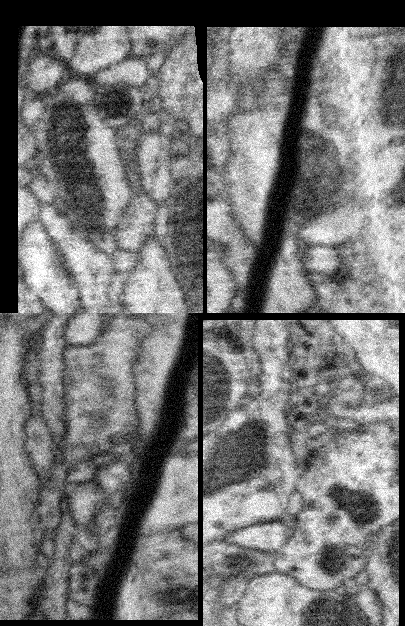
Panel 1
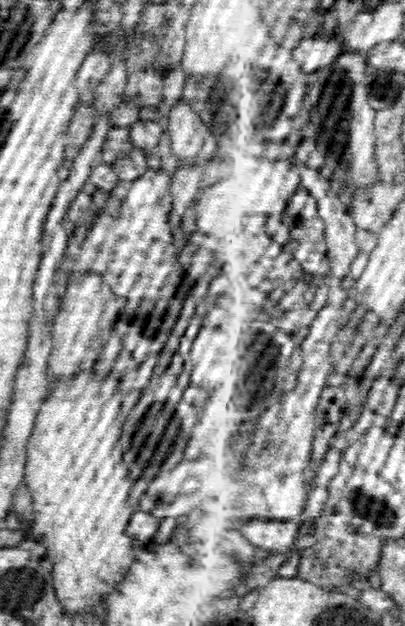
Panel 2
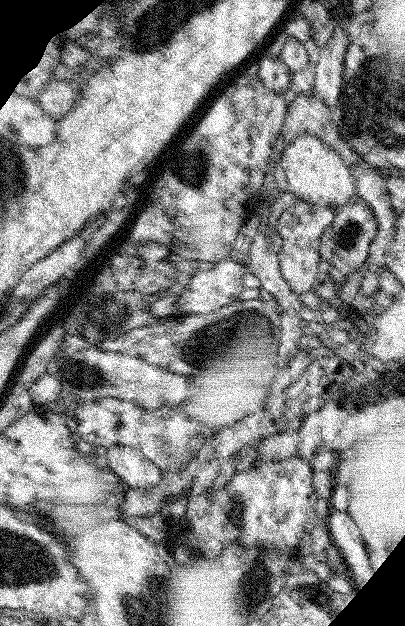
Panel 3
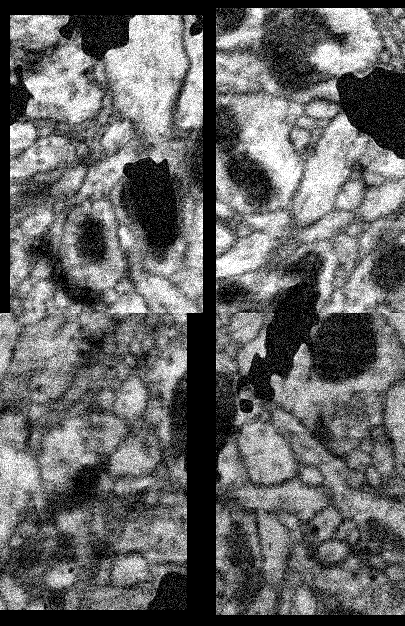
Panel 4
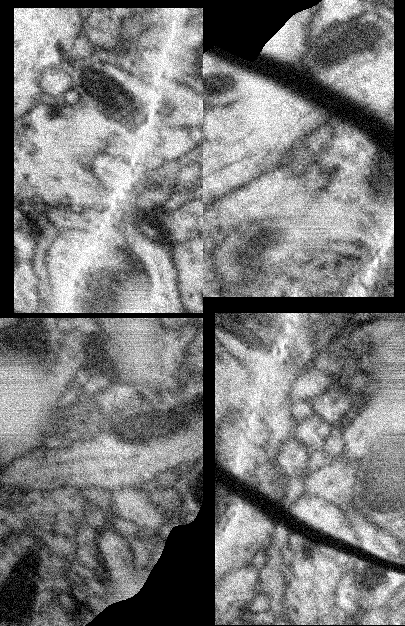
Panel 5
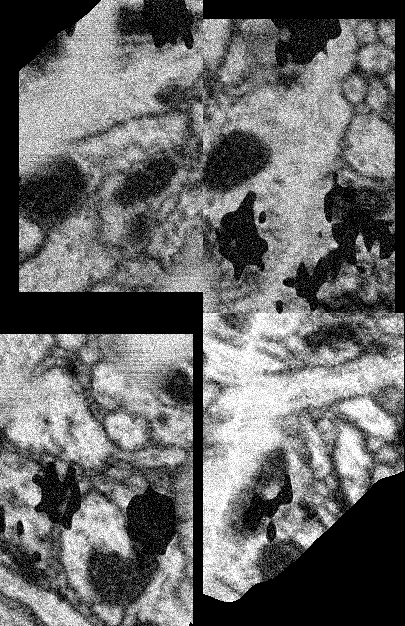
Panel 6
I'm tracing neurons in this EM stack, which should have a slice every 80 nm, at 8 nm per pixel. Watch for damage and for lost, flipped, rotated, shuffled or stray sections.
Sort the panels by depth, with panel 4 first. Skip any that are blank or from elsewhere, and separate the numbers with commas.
4, 6, 5, 3, 2, 1

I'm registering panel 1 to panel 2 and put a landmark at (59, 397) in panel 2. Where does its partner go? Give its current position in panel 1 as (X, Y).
(254, 148)

